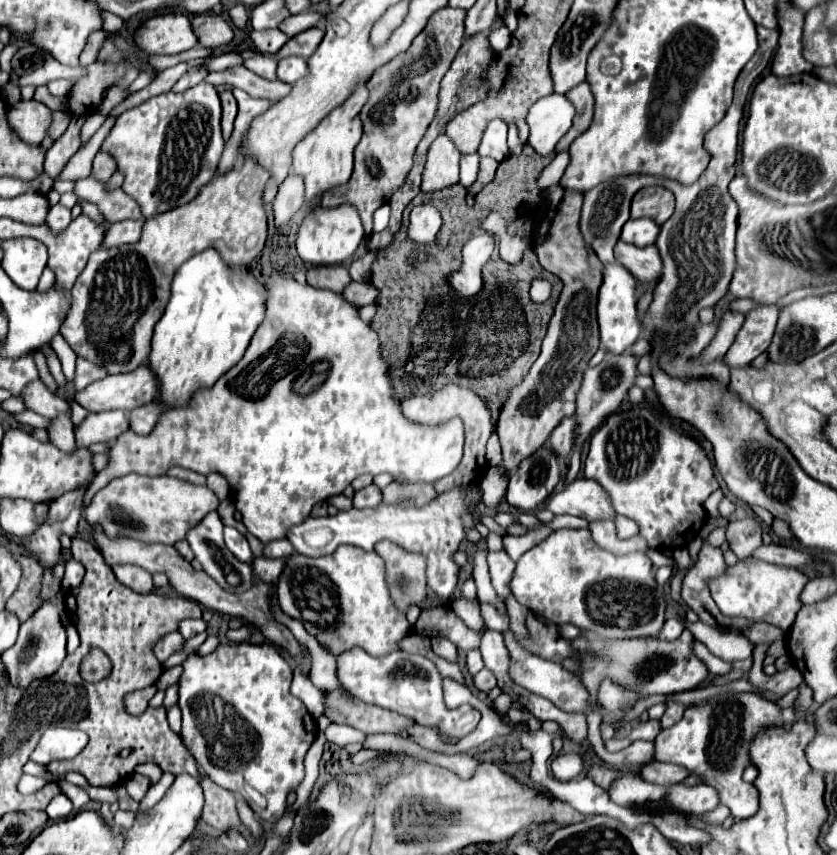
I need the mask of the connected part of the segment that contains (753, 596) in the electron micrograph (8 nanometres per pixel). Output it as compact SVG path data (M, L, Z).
M747 557L745 561L739 559L735 565L727 567L723 575L707 581L711 589L711 597L715 599L717 607L721 613L727 617L741 617L757 623L771 623L783 631L787 631L793 621L797 611L801 609L801 591L809 577L799 571L799 569L789 569L789 567L779 567L761 559Z

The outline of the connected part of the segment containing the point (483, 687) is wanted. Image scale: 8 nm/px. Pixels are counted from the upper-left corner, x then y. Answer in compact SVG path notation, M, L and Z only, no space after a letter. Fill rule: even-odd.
M481 669L475 677L473 677L473 683L475 683L475 687L479 689L479 691L491 691L495 685L497 685L497 679L495 679L495 675L489 671L489 669Z

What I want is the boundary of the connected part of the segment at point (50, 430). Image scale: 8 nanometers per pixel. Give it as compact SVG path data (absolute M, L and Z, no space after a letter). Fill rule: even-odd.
M61 413L61 415L53 417L49 427L47 427L47 435L49 435L49 441L53 445L57 445L61 451L75 451L75 445L73 445L73 423L71 423L71 415L69 413Z

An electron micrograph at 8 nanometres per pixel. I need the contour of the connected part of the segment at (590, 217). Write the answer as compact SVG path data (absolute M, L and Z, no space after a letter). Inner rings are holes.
M617 177L585 193L585 201L581 209L581 233L583 233L583 239L593 247L593 251L603 263L613 261L613 245L619 241L621 227L629 219L629 203L633 193L643 185L655 185L655 183L665 185L667 181L657 181L653 177Z

